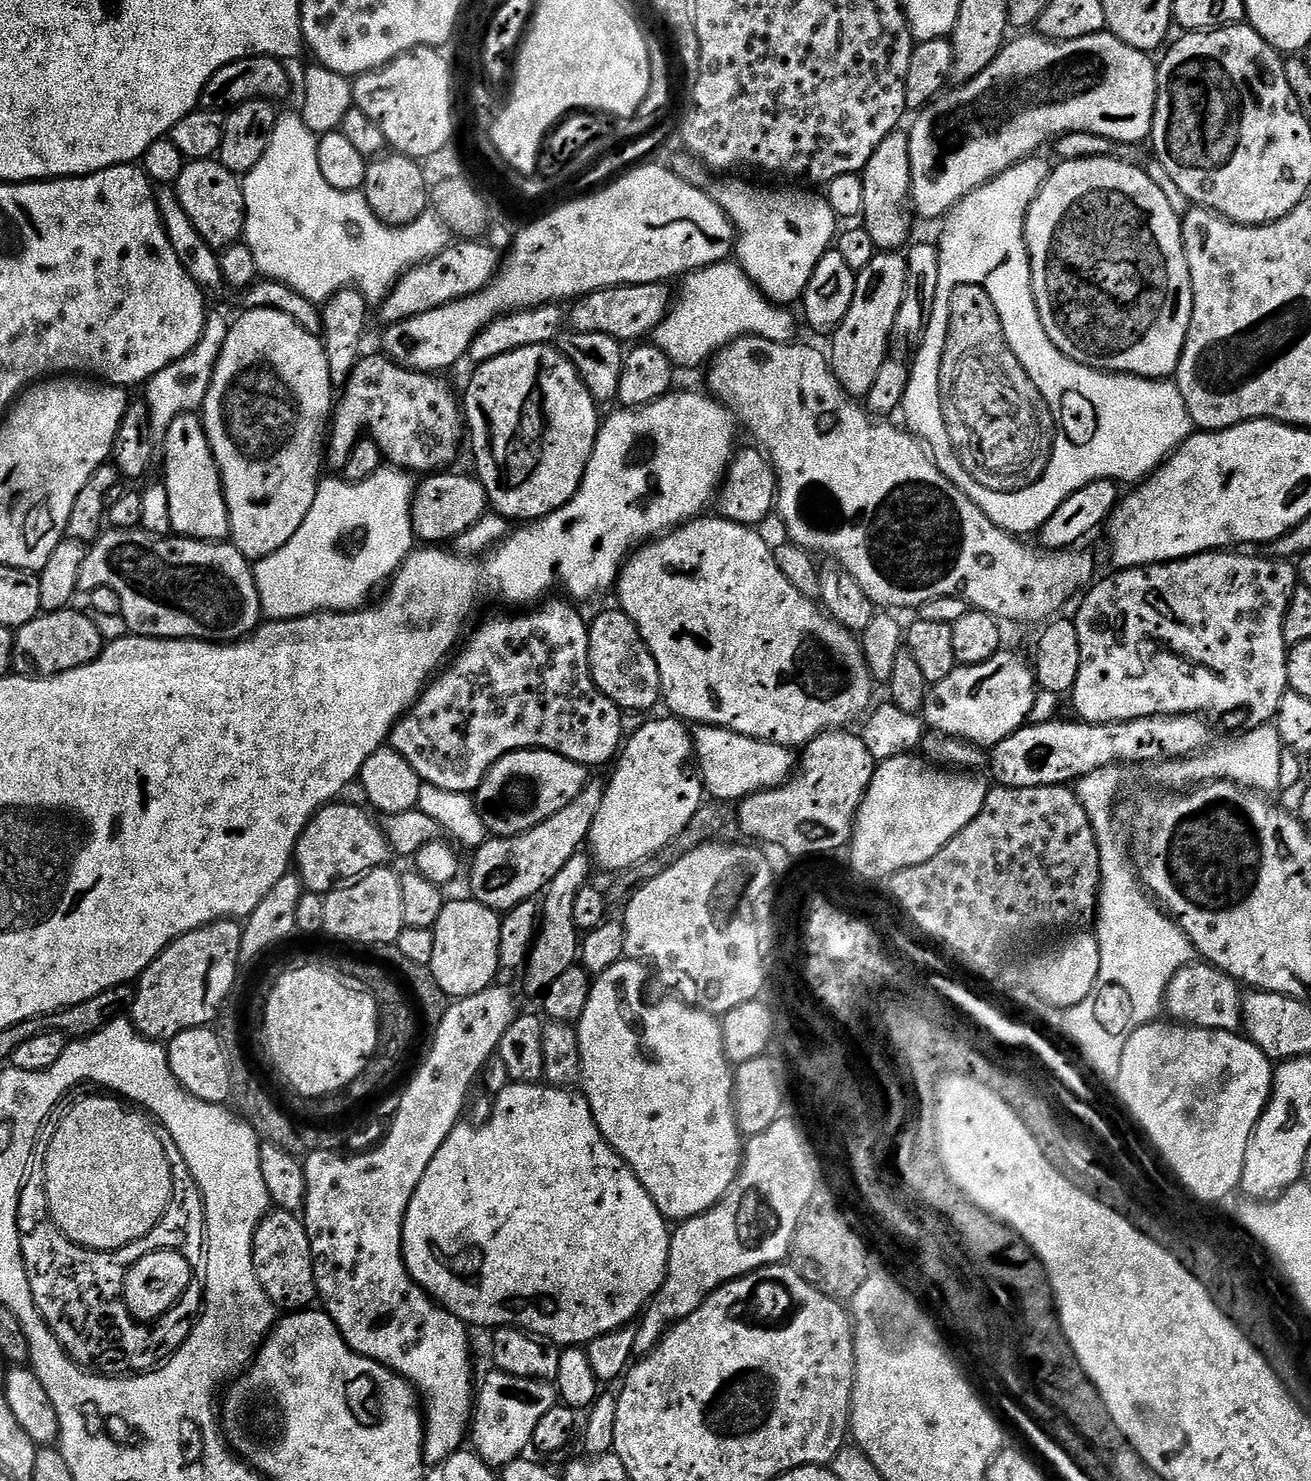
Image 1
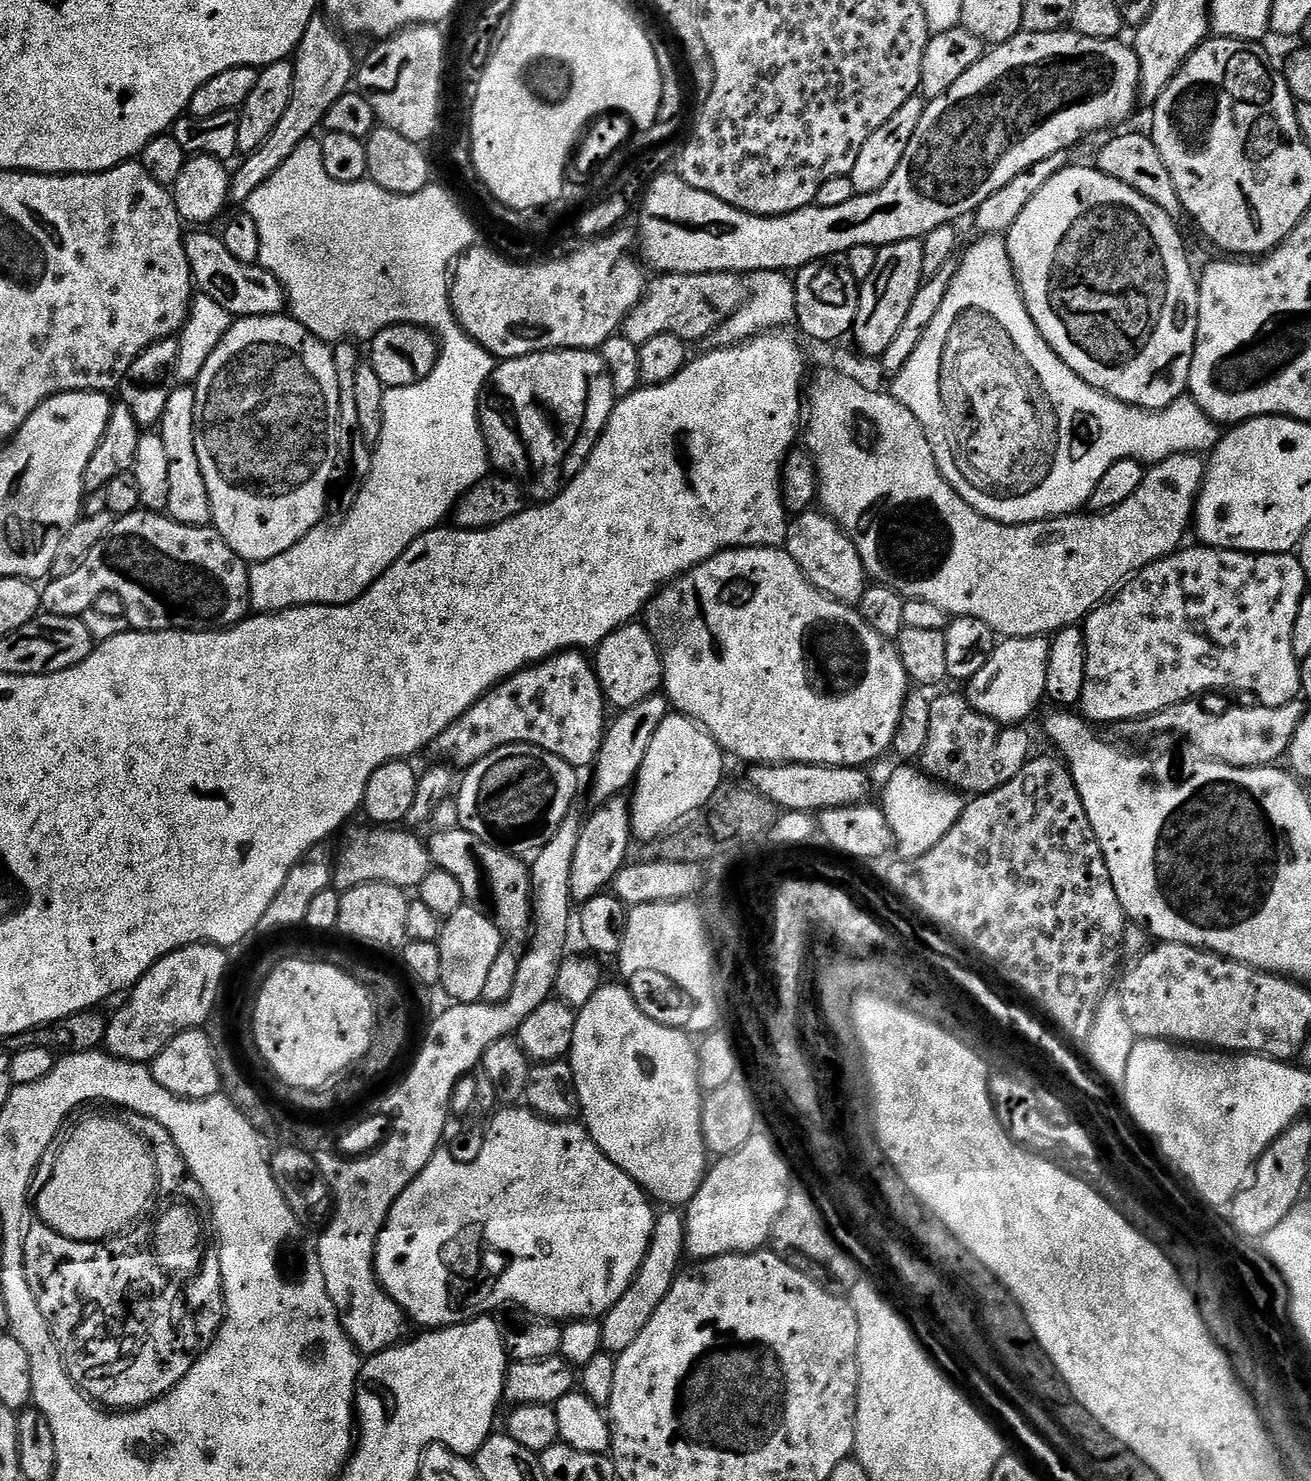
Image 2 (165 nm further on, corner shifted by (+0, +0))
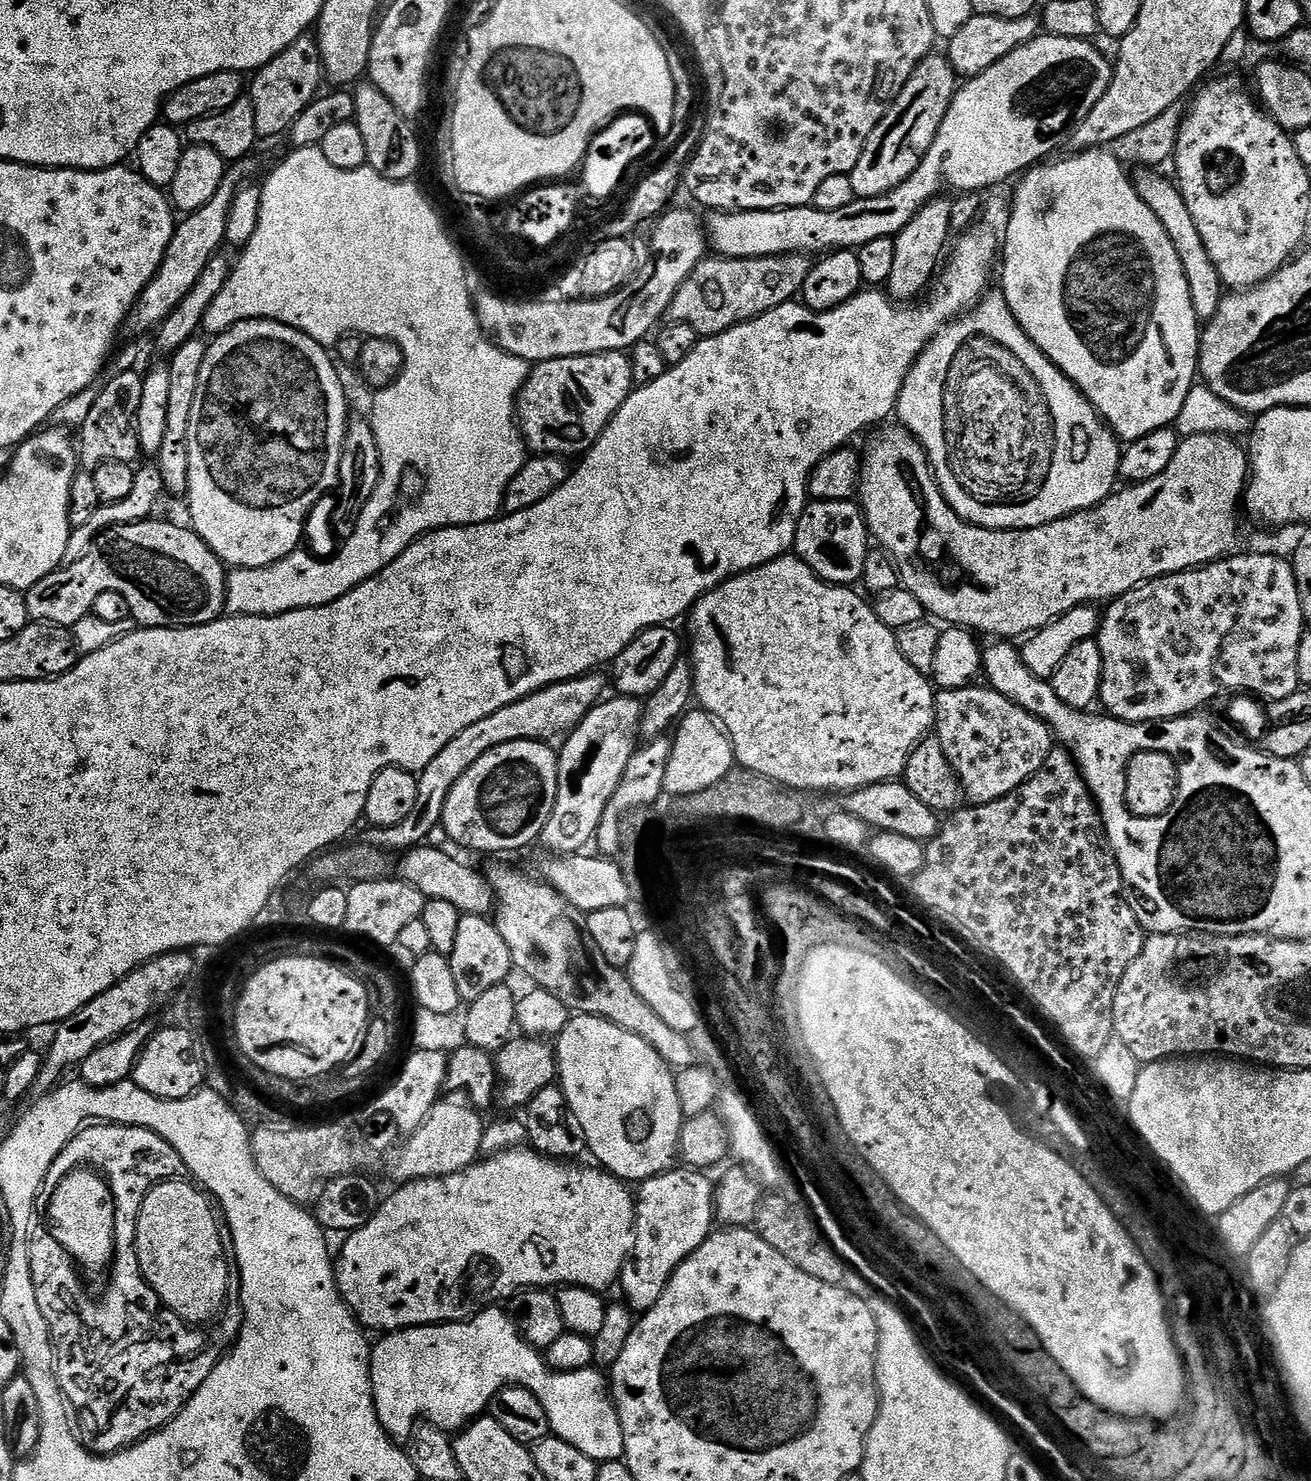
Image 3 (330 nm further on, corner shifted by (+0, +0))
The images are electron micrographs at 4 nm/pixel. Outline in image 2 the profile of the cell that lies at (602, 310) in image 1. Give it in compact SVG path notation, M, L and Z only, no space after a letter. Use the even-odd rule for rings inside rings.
M669 272L655 278L657 280L653 284L651 281L647 285L638 306L634 306L624 320L622 335L638 345L667 332L673 332L686 342L704 340L707 336L709 339L742 307L750 291L745 277L734 272Z

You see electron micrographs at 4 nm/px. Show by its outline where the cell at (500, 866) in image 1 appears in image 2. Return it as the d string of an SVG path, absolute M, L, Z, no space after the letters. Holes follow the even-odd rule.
M657 694L623 709L617 715L620 717L607 725L600 753L596 755L595 765L590 772L593 805L604 804L615 796L627 793L635 785L638 770L642 770L642 761L646 759L646 750L650 750L650 742L654 739L654 730L662 726L669 714L668 697Z

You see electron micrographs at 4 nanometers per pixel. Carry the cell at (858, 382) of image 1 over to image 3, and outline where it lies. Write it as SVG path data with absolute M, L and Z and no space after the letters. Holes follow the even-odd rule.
M944 199L929 200L922 206L922 210L918 210L918 214L914 214L914 218L910 218L908 225L894 237L894 266L890 270L886 292L897 302L912 302L915 301L912 300L915 296L923 297L941 267L942 257L945 255L944 243L947 242L948 236L950 237L952 213L952 200Z

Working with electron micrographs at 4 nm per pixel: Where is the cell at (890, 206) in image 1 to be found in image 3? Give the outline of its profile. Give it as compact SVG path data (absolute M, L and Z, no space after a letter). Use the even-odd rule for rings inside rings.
M929 54L916 67L898 98L888 107L882 122L878 122L874 134L870 134L862 150L862 158L858 158L858 166L854 166L850 174L854 194L859 199L885 196L887 192L892 192L906 182L914 170L918 170L926 150L930 150L938 134L938 126L942 126L942 118L946 118L946 110L950 110L950 102L958 91L958 77L947 55L936 55Z

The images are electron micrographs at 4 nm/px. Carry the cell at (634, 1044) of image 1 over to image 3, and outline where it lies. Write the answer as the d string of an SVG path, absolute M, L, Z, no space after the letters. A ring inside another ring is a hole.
M576 1014L569 1019L568 1024L560 1031L558 1039L555 1041L556 1049L556 1071L558 1073L558 1086L564 1091L564 1097L568 1103L568 1109L572 1111L572 1117L578 1122L578 1126L582 1126L582 1134L588 1143L587 1151L592 1152L592 1156L597 1165L606 1172L611 1172L620 1180L625 1182L643 1182L661 1176L663 1172L673 1171L674 1165L677 1163L678 1153L680 1150L680 1131L684 1125L686 1117L682 1114L682 1106L678 1106L678 1090L676 1089L676 1077L673 1069L668 1067L667 1062L658 1054L658 1050L654 1050L646 1042L642 1042L642 1038L638 1038L638 1034L630 1034L625 1028L619 1028L614 1022L604 1020L601 1016L585 1016Z

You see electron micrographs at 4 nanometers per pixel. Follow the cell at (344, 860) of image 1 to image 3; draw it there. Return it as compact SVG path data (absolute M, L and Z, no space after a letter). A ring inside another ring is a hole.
M431 846L409 848L399 857L399 860L399 879L414 886L428 900L450 902L450 906L469 916L488 916L493 911L494 897L487 879L481 873L479 876L474 869L467 868L462 861L455 860L448 850Z

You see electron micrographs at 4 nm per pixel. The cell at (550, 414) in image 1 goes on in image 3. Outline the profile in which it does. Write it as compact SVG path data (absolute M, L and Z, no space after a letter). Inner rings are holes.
M624 352L539 361L516 397L516 418L527 451L538 456L583 457L633 390L632 361Z

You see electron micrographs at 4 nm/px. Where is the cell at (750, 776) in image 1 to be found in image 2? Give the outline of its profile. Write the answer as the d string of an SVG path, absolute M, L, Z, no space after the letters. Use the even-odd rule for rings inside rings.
M757 764L747 769L748 777L746 777L747 783L756 791L758 794L762 794L770 801L775 804L777 809L783 810L784 812L800 811L809 812L813 814L819 814L824 812L827 808L852 808L855 804L863 804L869 799L868 796L872 792L872 780L867 776L867 771L864 768L843 768L842 766L830 766L827 768L824 764Z

